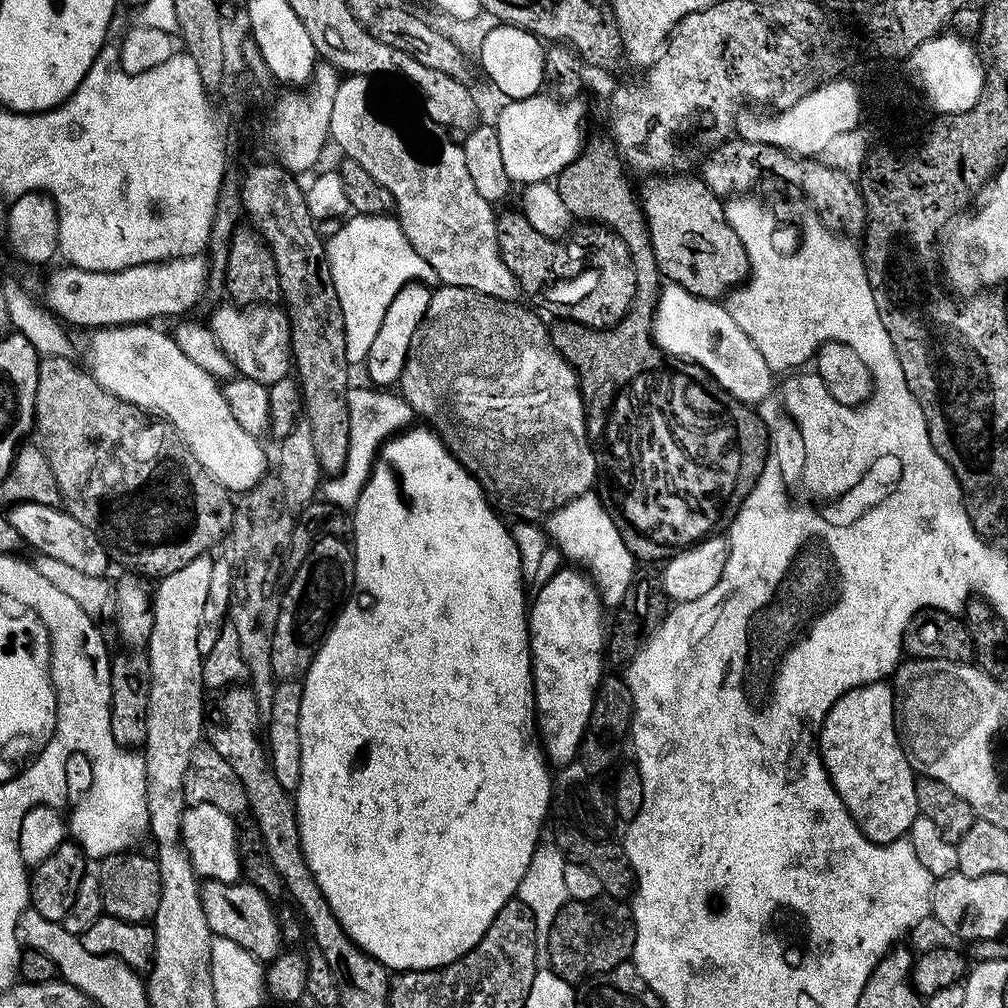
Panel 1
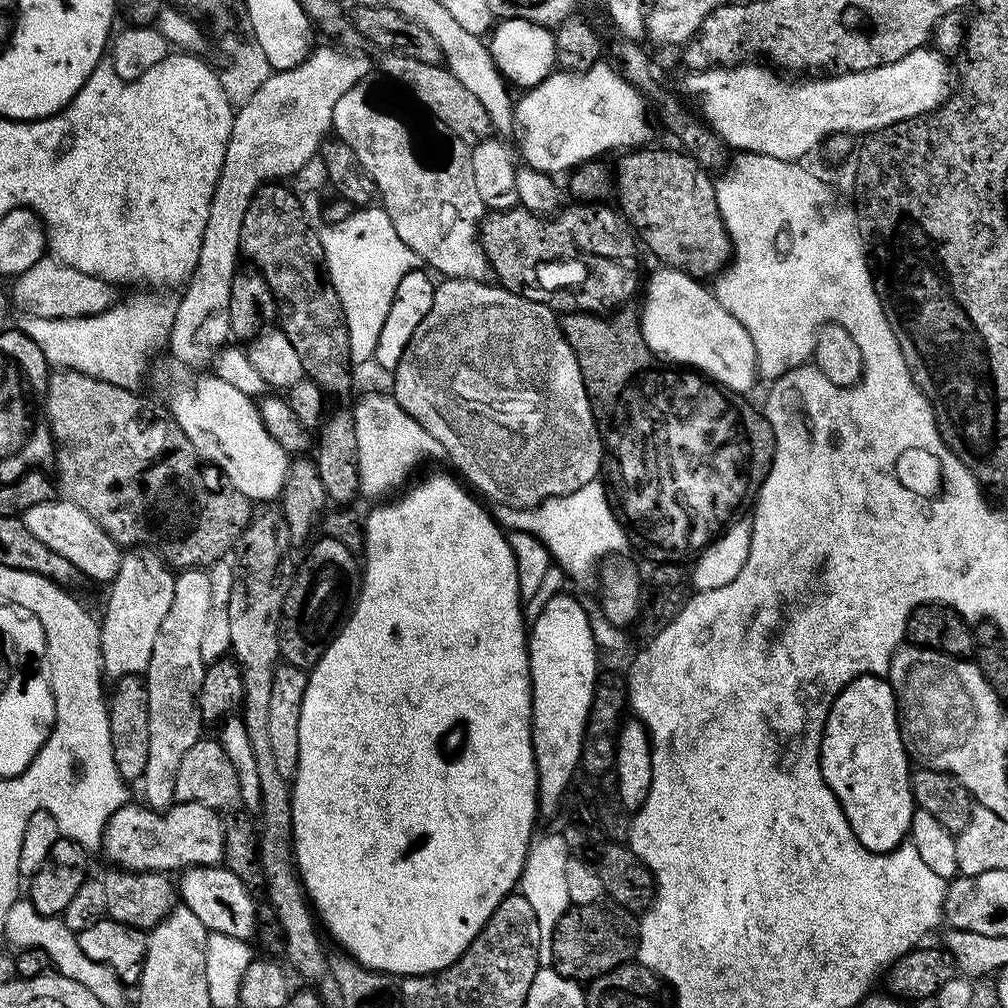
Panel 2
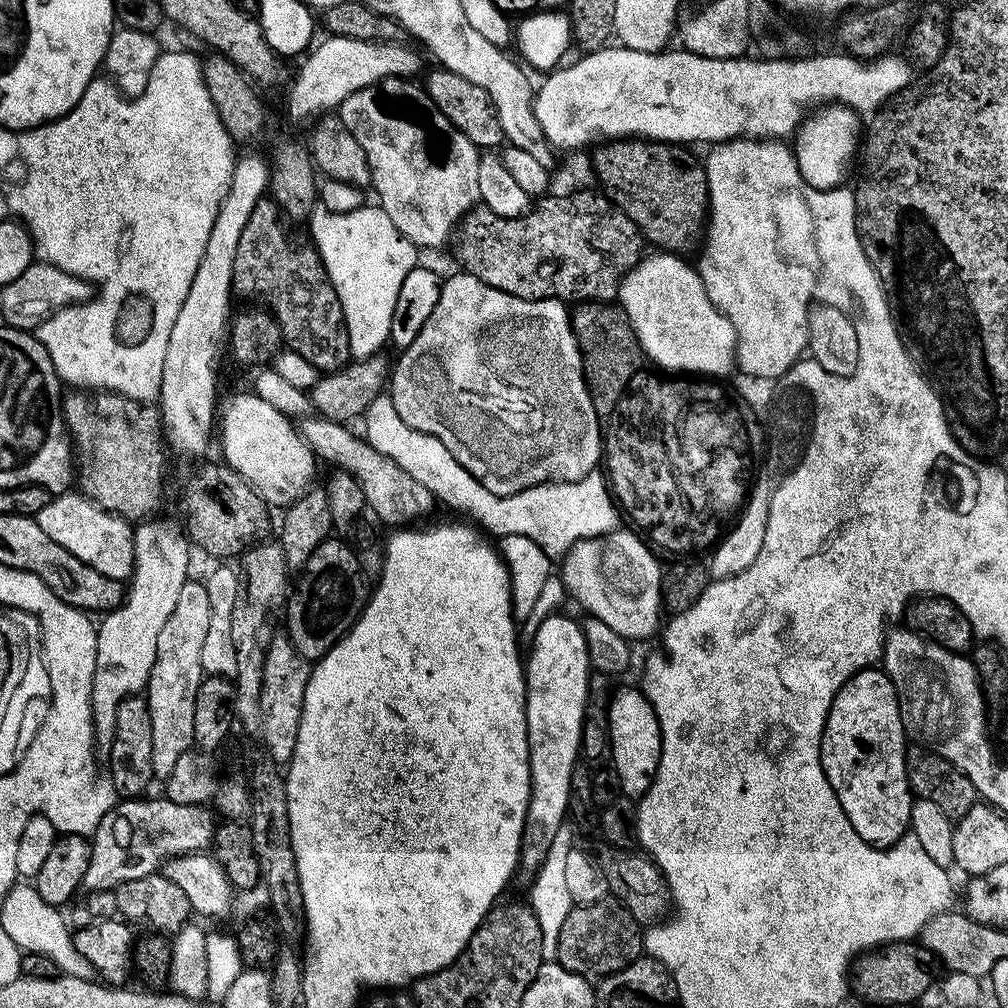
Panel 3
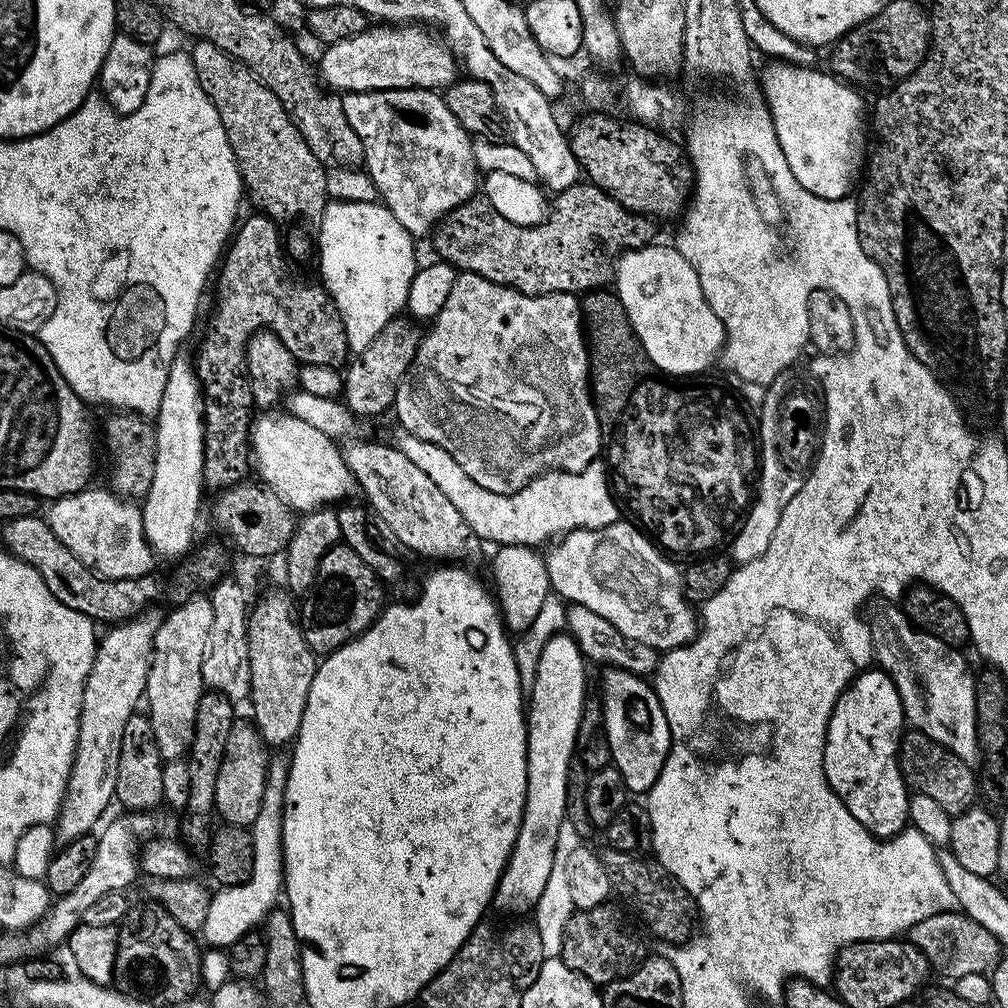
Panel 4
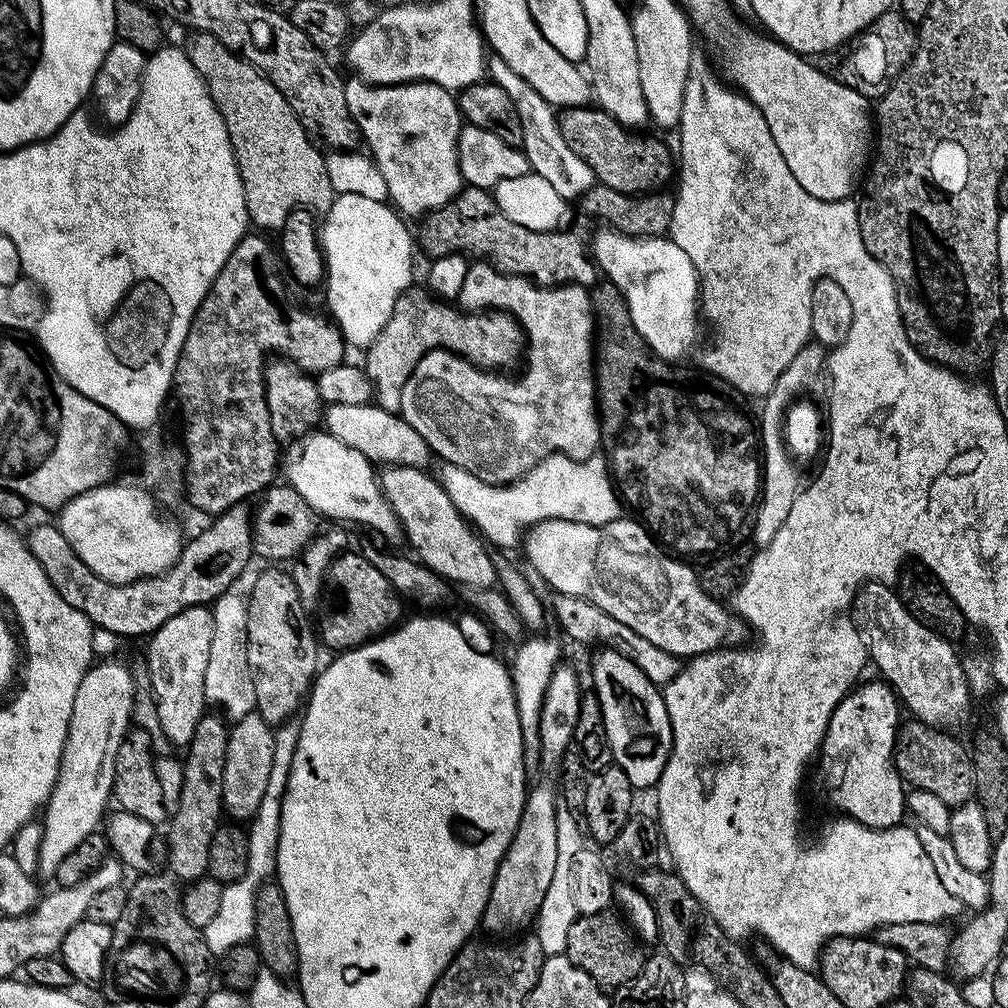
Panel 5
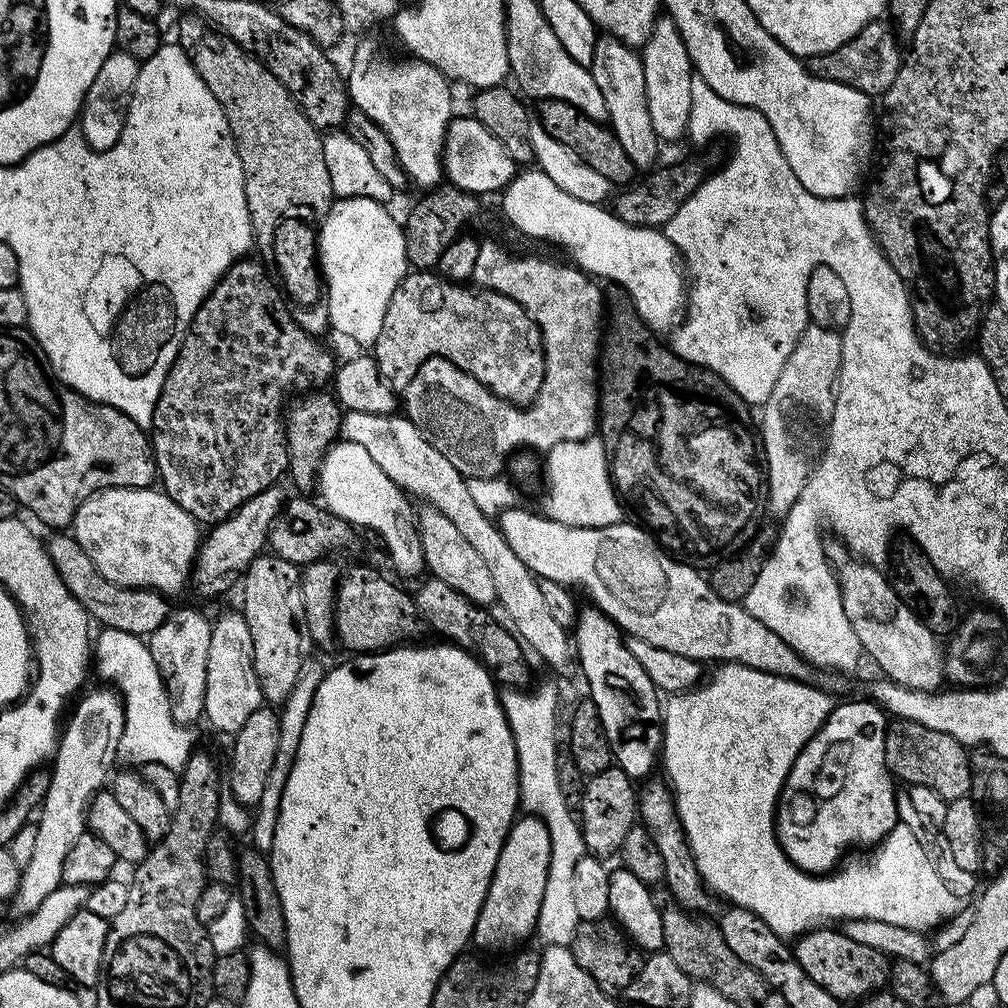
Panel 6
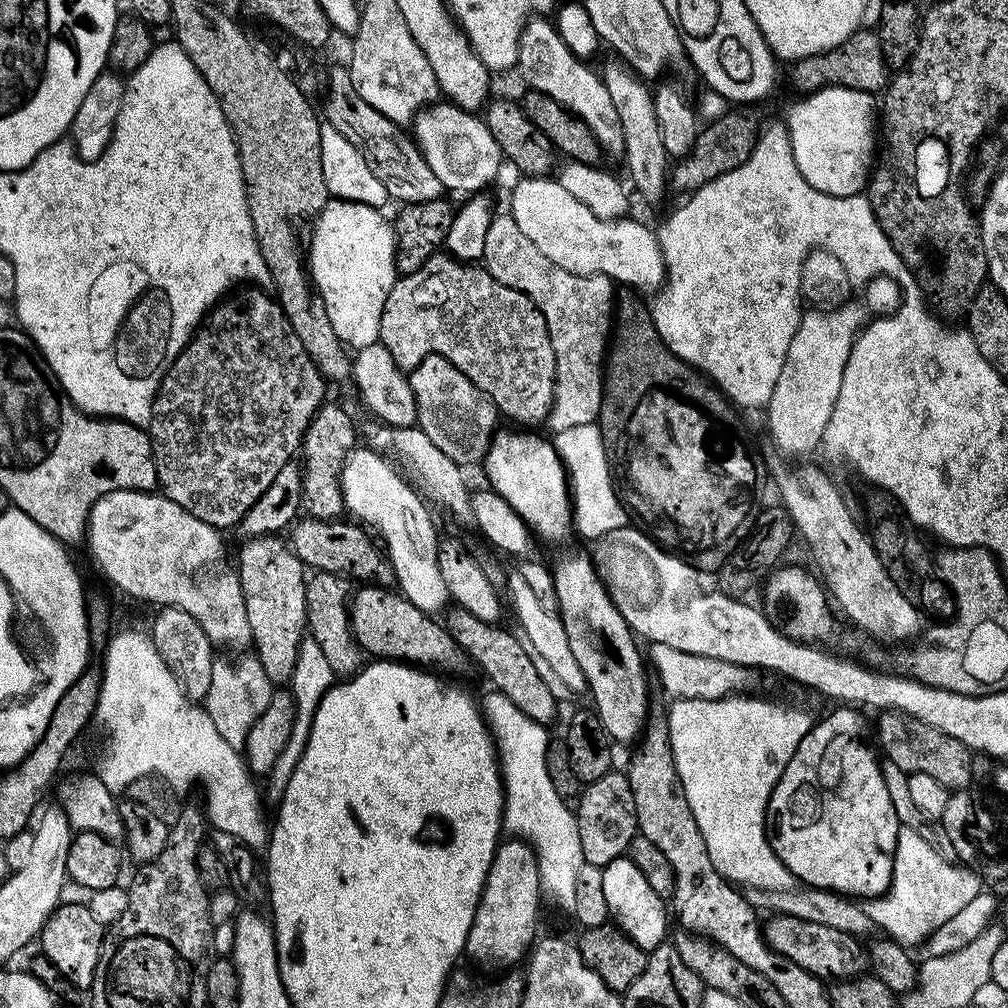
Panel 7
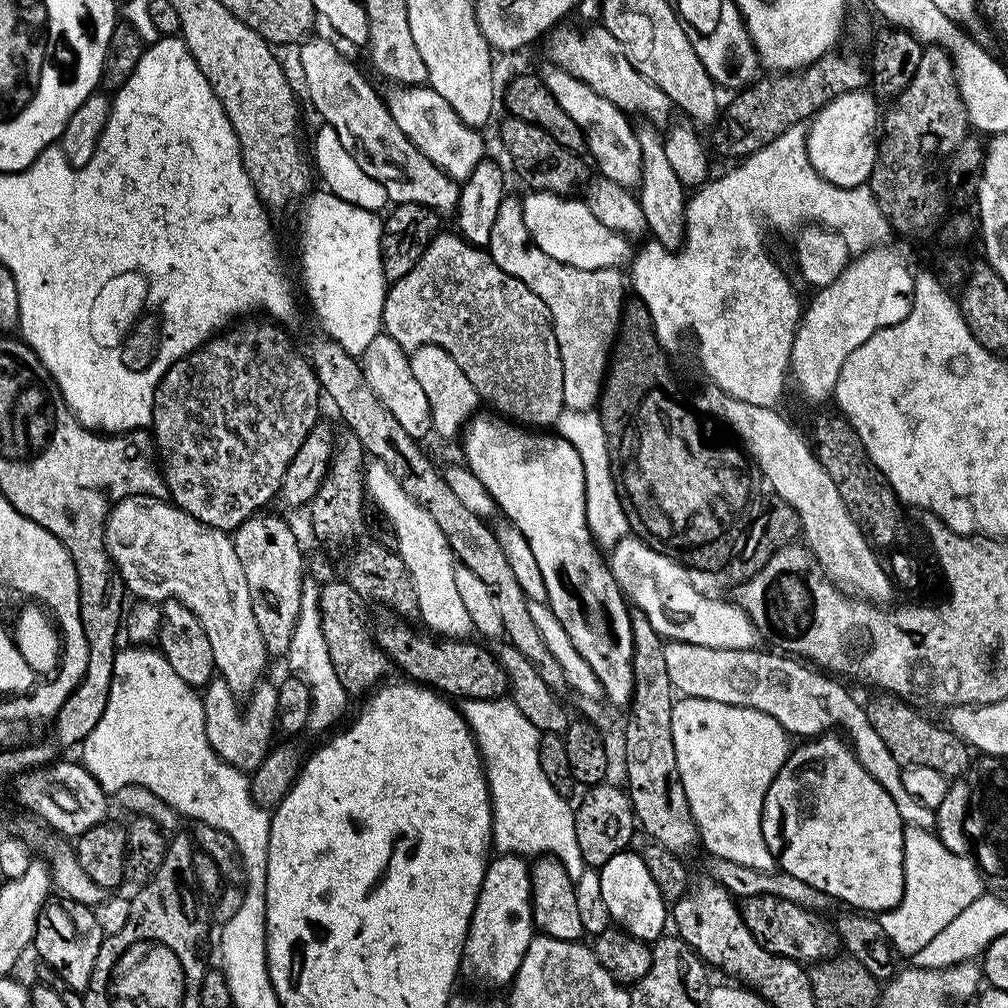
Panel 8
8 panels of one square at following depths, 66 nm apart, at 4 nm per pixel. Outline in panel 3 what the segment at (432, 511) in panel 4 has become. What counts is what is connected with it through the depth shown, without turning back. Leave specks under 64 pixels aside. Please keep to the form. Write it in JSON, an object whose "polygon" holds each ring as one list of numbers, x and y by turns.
{"polygon":[[309,414,299,421,298,431,301,438,311,446,321,461,329,460,330,465,349,472,361,484,365,492,367,507,384,524,408,526,420,522,434,505,432,492,416,482,410,474,400,469,389,457,376,451,364,438,355,436,343,423,317,418]]}

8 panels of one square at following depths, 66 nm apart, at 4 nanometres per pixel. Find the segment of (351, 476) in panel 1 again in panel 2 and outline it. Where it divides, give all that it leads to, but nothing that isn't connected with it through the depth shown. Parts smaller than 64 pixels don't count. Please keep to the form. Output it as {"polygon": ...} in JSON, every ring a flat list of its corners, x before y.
{"polygon":[[384,392,362,395,351,409,356,432,356,465,363,497,372,498,400,485,418,462,445,455,442,444,406,414,395,396]]}

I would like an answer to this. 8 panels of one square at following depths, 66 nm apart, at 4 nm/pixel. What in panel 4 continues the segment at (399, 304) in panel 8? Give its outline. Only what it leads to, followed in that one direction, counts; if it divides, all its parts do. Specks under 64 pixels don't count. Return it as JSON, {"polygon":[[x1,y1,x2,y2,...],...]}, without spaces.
{"polygon":[[392,319,382,326,378,338,374,338,366,350,358,353,356,361,353,359,347,365,348,373,345,371,342,376,342,400,356,417,380,416,395,405,398,386,420,345,422,332,415,327,419,328,411,319]]}

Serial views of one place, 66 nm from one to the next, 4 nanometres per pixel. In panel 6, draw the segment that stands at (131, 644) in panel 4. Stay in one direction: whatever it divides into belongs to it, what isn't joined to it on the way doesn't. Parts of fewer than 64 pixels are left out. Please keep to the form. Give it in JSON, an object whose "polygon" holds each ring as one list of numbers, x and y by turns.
{"polygon":[[108,686,100,687,104,688,96,688,93,690,93,692,86,693,84,697,82,697,83,695,79,697,79,700,81,700,77,704,76,710,72,714,72,718,69,720,68,725,66,725,67,722,63,725,62,731,59,733,56,750,50,760,50,765,52,764,52,768,50,767,50,775,48,778,48,793,46,793,44,796,44,803,38,812,38,817,40,816,40,820,37,819,35,821,38,835,34,842,34,851,32,851,30,862,20,873,20,885,18,886,18,890,16,891,14,897,14,905,16,904,16,908,18,911,20,911,20,914,29,914,35,911,36,907,39,906,40,903,42,903,43,900,45,900,54,889,60,887,62,883,62,862,66,862,66,854,70,854,70,846,74,846,74,842,78,842,80,835,86,831,86,813,88,811,88,805,92,803,92,799,95,798,97,792,101,791,101,789,103,789,105,785,109,783,110,773,117,767,115,764,118,764,120,739,122,738,122,730,124,729,124,702,120,699,119,692]]}

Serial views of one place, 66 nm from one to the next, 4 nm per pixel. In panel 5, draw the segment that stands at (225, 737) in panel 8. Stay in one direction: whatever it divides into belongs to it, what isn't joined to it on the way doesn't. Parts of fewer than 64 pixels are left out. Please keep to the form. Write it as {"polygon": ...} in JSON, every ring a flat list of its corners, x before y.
{"polygon":[[239,591,222,594,211,605,214,638,210,638,210,658,206,661,204,699,229,721,246,718,256,707,254,678,250,678,250,662,246,658,248,645,248,601]]}

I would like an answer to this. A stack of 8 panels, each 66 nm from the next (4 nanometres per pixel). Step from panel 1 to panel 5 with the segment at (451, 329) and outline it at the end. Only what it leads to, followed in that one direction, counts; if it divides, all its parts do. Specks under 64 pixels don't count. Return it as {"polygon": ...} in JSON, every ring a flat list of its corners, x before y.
{"polygon":[[472,262,468,266,469,281,492,280,492,304,496,310,507,310,511,315,520,321,520,327,526,333,526,359,523,361,524,380,507,380,507,375,497,374,492,370,485,370,476,364,471,364,463,356,458,356,447,348,436,348,433,352,420,359,418,366,406,378,406,386,402,386,402,402,400,403,399,415,403,416,406,423,418,430,418,434,427,442,429,449,441,456,440,460,445,464,453,464,461,467,462,470,474,474,475,478,480,478,487,484,508,485,527,474,528,471,538,462,553,452,560,452,568,455,570,459,584,460,597,455,602,444,600,434,600,417,598,415,598,397,596,394,596,378,594,375,594,321,592,319,592,298,589,289,583,284,558,284,555,286,541,286,533,284,531,280,524,279,523,276,508,276,493,268,487,262]]}

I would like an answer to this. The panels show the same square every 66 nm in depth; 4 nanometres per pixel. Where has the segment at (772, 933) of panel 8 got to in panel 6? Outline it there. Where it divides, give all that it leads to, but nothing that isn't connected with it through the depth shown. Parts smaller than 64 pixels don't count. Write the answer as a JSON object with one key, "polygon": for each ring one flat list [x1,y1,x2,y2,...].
{"polygon":[[821,926,795,937,794,955,796,961,830,994,835,1000,859,1002,865,996,883,989,890,980,890,960,878,950,870,950,870,946,862,946,850,938,836,926]]}

